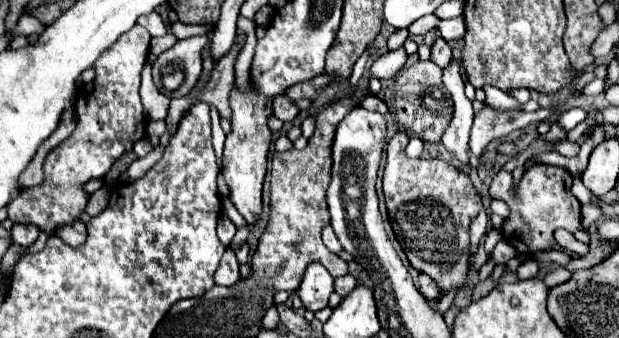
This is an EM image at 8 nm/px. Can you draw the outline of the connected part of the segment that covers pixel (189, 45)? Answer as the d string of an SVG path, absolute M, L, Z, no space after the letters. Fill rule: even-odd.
M205 35L183 39L183 41L177 41L169 51L159 55L159 59L153 63L153 81L161 93L165 93L169 99L173 99L173 97L187 95L195 87L199 73L201 73L201 47L205 47L205 43L207 43ZM165 67L181 69L185 75L185 81L181 83L181 87L173 93L165 91L165 87L161 83L161 73Z

